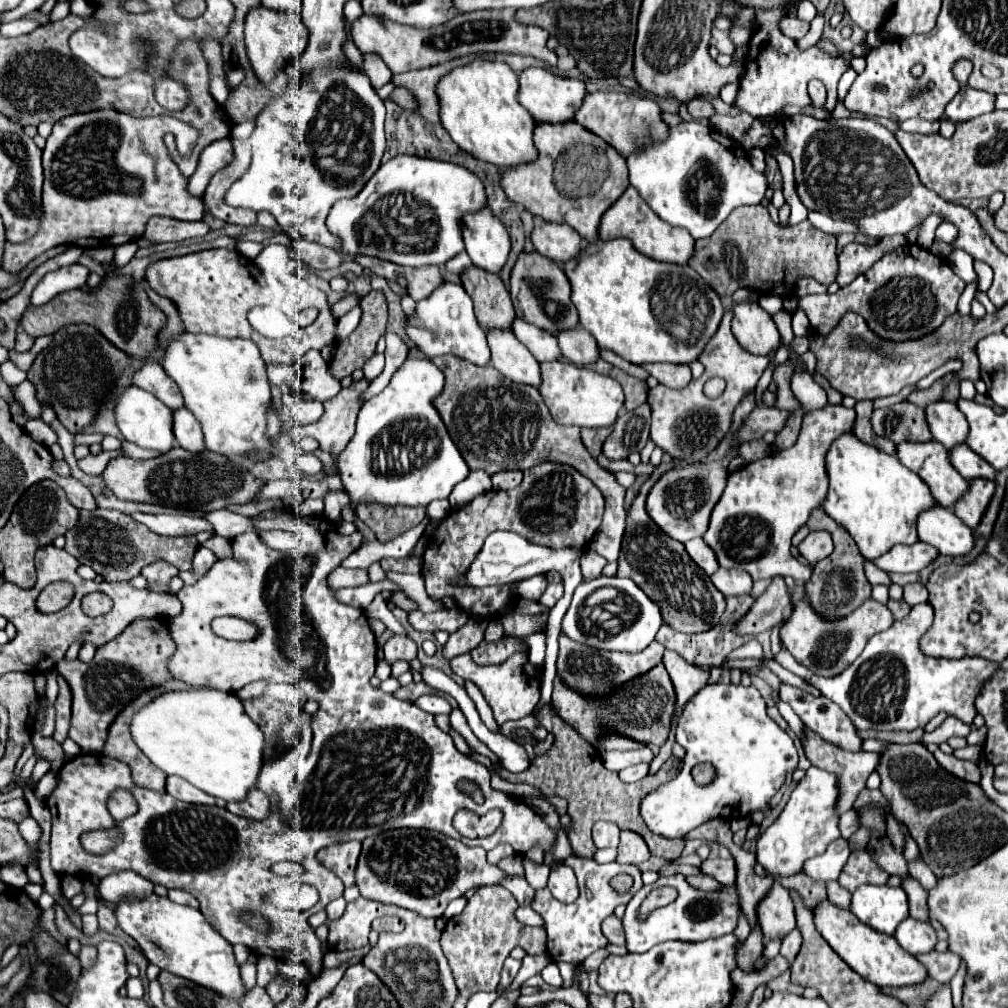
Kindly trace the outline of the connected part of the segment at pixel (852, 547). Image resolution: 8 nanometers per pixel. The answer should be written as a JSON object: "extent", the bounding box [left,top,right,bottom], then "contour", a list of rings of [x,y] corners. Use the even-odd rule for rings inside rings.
{"extent":[806,509,870,619],"contour":[[[814,509],[810,513],[808,525],[818,525],[818,529],[828,531],[834,539],[834,553],[828,559],[816,563],[812,579],[806,583],[810,603],[826,619],[844,617],[844,615],[852,613],[858,605],[862,605],[862,601],[866,601],[870,597],[870,583],[864,575],[864,559],[860,557],[860,551],[858,551],[854,539],[842,527],[838,527],[834,521],[830,521],[830,517],[826,517],[826,513],[822,513],[820,509]]]}

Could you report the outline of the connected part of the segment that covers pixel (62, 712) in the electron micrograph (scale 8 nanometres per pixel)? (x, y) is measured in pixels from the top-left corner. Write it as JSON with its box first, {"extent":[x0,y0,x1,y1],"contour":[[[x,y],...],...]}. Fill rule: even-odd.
{"extent":[54,675,72,743],"contour":[[[58,675],[58,699],[56,699],[56,731],[54,739],[62,743],[68,737],[68,727],[70,727],[72,713],[72,693],[66,679]]]}

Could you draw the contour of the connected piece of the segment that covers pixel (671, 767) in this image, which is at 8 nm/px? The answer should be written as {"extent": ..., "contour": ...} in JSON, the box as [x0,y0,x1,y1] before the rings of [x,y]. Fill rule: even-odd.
{"extent":[496,703,684,861],"contour":[[[548,703],[540,713],[538,713],[538,721],[540,725],[544,725],[550,733],[554,733],[554,745],[552,749],[542,755],[542,757],[534,757],[530,767],[522,773],[506,773],[506,769],[496,769],[496,773],[500,773],[506,781],[514,781],[514,783],[528,783],[532,787],[538,787],[542,791],[542,795],[552,797],[564,797],[568,801],[568,815],[570,815],[570,831],[568,831],[568,841],[570,847],[574,851],[574,855],[593,859],[596,847],[592,840],[592,827],[598,819],[604,821],[614,821],[620,829],[628,829],[634,831],[638,835],[642,835],[644,839],[648,839],[648,849],[652,855],[662,857],[666,861],[676,861],[684,849],[684,841],[666,841],[664,837],[654,837],[654,833],[650,833],[646,829],[646,825],[642,825],[642,819],[638,817],[638,801],[642,801],[642,797],[646,793],[650,793],[660,785],[671,781],[676,777],[683,765],[682,757],[684,757],[684,747],[674,745],[674,756],[671,756],[660,768],[655,775],[647,775],[638,783],[624,783],[620,781],[620,777],[616,773],[610,773],[602,761],[600,761],[600,753],[592,747],[586,745],[582,741],[582,737],[576,737],[576,733],[568,727],[562,725],[562,721],[558,721],[558,717],[554,717],[554,709]]]}

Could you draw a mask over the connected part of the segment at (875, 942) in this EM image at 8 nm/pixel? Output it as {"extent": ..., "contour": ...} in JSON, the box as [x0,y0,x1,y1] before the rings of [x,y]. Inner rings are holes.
{"extent":[814,901,926,987],"contour":[[[820,901],[820,905],[814,907],[814,925],[816,931],[828,941],[828,945],[866,981],[878,985],[878,987],[904,987],[922,983],[926,979],[926,969],[922,969],[922,963],[916,961],[914,955],[906,953],[892,935],[878,933],[876,929],[870,929],[868,925],[862,925],[858,917],[854,917],[848,909],[836,907],[830,901]]]}

